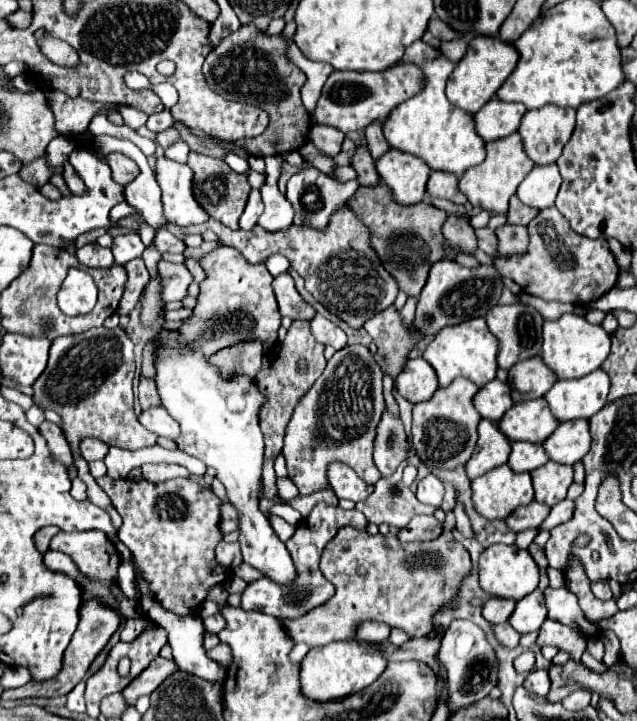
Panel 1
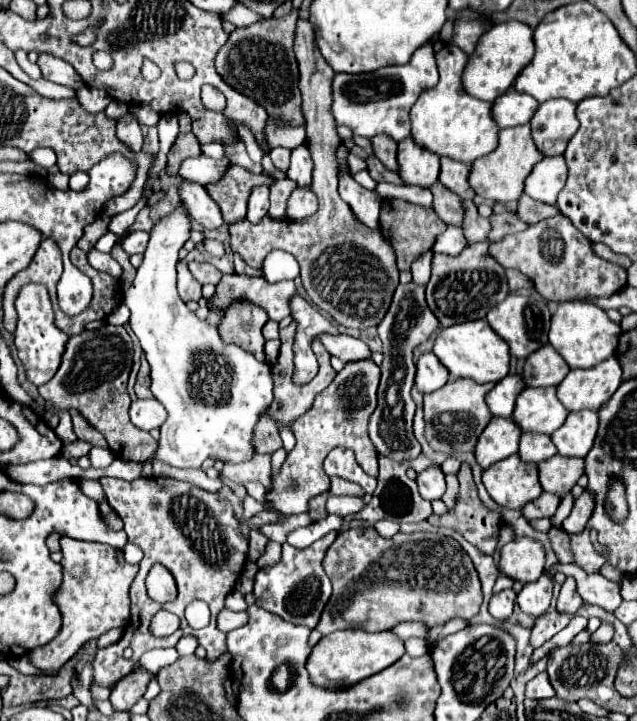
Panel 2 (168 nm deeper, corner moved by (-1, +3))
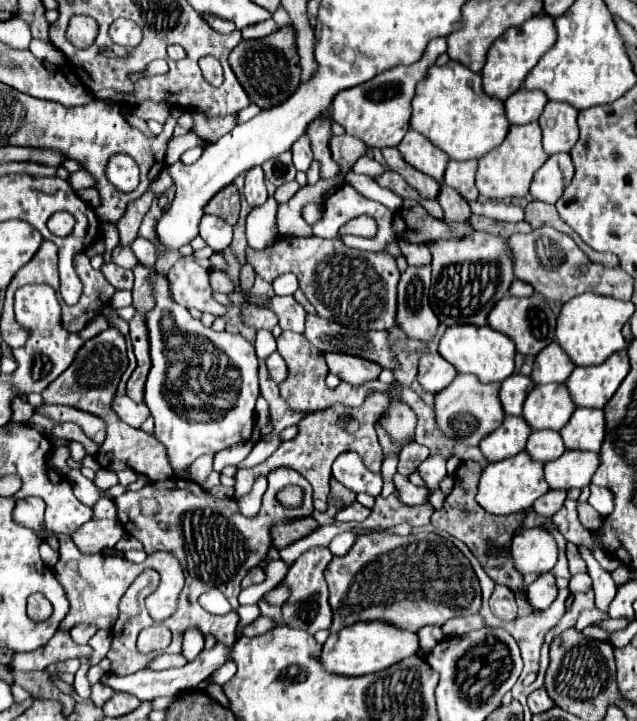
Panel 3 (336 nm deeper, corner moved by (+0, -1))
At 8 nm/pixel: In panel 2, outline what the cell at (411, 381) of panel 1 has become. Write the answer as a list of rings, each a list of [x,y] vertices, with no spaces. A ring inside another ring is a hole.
[[[433,352],[421,354],[417,362],[417,376],[415,376],[415,388],[423,394],[439,390],[449,380],[449,370],[439,362],[439,358]]]

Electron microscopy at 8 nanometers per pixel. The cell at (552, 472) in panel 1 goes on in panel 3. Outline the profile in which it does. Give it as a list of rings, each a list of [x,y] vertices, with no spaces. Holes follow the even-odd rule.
[[[566,450],[560,458],[544,464],[544,476],[550,488],[570,490],[590,486],[590,478],[598,468],[598,454]]]

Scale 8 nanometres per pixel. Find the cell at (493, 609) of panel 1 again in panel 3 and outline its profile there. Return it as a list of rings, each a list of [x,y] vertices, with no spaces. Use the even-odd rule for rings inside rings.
[[[496,586],[490,596],[490,610],[500,620],[514,620],[516,618],[516,600],[508,586]]]

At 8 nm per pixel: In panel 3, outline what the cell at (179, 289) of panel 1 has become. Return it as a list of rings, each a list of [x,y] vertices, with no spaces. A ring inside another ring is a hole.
[[[180,258],[178,264],[168,270],[168,280],[178,304],[198,308],[200,312],[212,312],[214,316],[222,316],[226,312],[226,308],[212,298],[208,270],[204,270],[192,258]]]

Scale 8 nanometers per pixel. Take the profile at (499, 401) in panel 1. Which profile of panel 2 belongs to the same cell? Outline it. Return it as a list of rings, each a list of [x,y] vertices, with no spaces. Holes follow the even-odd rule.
[[[509,374],[503,380],[495,384],[495,388],[487,394],[487,406],[493,412],[493,416],[511,416],[515,408],[515,398],[517,394],[525,388],[523,376],[519,374]]]

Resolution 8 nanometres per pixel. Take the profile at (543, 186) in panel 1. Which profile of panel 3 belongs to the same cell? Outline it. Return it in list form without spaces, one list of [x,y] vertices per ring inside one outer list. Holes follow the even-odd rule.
[[[552,154],[544,162],[544,166],[534,174],[530,196],[546,204],[556,204],[564,188],[570,184],[572,174],[574,174],[574,166],[570,154]]]

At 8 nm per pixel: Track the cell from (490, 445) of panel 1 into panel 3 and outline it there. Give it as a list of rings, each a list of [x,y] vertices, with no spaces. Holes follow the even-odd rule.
[[[506,416],[506,420],[480,442],[480,450],[488,462],[516,456],[526,448],[530,432],[532,430],[526,426],[522,416]]]

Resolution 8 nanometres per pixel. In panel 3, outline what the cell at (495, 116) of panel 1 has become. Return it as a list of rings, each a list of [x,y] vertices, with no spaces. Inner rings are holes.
[[[520,88],[518,92],[514,92],[504,102],[506,118],[508,118],[510,124],[528,124],[528,122],[534,122],[542,114],[542,108],[544,108],[546,102],[548,102],[548,98],[546,98],[544,92],[540,92],[540,90],[530,92],[526,88]]]

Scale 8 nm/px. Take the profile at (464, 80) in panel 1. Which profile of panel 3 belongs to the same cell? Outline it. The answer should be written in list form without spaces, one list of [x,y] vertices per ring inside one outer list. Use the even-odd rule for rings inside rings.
[[[550,16],[530,18],[522,26],[506,30],[506,34],[502,34],[502,38],[496,38],[494,46],[490,46],[488,50],[486,64],[482,68],[484,92],[504,102],[510,94],[514,94],[522,86],[526,74],[536,66],[542,54],[554,46],[554,42],[556,42],[556,32],[554,32],[554,20]]]

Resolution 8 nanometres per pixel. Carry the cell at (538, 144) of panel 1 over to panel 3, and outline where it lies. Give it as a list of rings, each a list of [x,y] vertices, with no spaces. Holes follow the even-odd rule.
[[[548,102],[540,114],[542,144],[546,154],[568,152],[578,140],[578,110],[566,102]]]

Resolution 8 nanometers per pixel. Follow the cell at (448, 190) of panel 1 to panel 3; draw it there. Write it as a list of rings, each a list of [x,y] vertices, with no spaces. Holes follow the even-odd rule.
[[[450,160],[444,174],[444,184],[458,190],[458,194],[464,200],[472,202],[478,198],[478,190],[474,186],[474,174],[476,174],[476,160],[466,160],[466,162]]]

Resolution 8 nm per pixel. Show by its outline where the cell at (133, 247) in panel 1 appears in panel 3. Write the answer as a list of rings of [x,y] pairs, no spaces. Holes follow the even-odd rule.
[[[138,236],[138,238],[132,242],[130,248],[132,248],[134,256],[138,258],[138,262],[140,262],[142,266],[154,266],[154,264],[156,264],[156,258],[158,258],[158,246],[156,246],[154,242],[150,242],[150,240]]]

